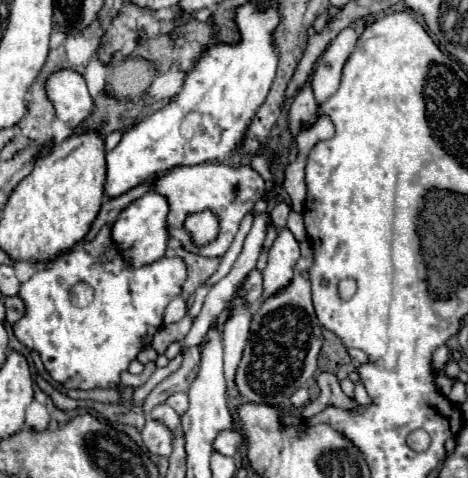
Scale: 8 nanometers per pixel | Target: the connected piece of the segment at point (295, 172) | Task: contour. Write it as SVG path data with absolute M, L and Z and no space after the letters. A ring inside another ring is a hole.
M298 158L286 168L282 190L290 196L292 210L302 212L306 200L306 184L304 184L304 162L300 162Z

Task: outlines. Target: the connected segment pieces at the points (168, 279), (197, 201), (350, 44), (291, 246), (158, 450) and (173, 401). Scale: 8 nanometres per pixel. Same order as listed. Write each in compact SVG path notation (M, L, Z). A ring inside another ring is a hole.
M104 226L94 240L76 244L70 252L38 266L36 274L20 286L18 296L26 304L26 316L14 324L14 334L24 346L40 354L44 368L56 382L64 384L64 388L114 388L120 384L120 374L128 370L138 352L150 346L152 336L162 326L162 314L168 302L180 294L184 280L186 266L180 258L160 258L152 266L126 268L110 240L110 226Z
M204 162L198 166L176 166L170 168L166 174L158 174L152 180L152 190L156 194L162 194L168 200L168 232L170 238L176 238L182 242L182 248L188 252L196 252L198 256L224 256L230 248L234 234L238 232L238 226L242 218L252 210L252 206L264 196L266 182L252 166L240 166L232 168L222 162ZM212 210L220 220L220 232L218 240L206 244L204 248L198 248L190 242L190 234L184 230L184 218L192 212Z
M344 28L330 42L326 52L316 62L316 68L312 72L312 90L314 90L318 104L328 100L338 90L344 62L352 54L356 40L358 40L358 32L354 28Z
M282 228L268 252L268 264L264 268L264 296L276 294L290 280L294 266L300 258L300 244L288 228Z
M148 418L146 426L142 428L142 440L148 446L148 450L152 454L160 454L166 458L172 452L172 436L174 436L174 430L170 430L168 426L164 426L154 418Z
M178 392L178 394L172 394L172 396L168 396L168 400L166 400L166 404L168 406L172 406L180 416L184 416L184 412L188 410L188 396L184 394L184 392Z

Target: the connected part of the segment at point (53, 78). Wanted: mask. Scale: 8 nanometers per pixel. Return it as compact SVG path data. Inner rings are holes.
M70 68L56 70L48 76L46 94L48 100L54 104L56 118L60 118L70 128L82 124L94 108L94 100L86 88L82 74Z

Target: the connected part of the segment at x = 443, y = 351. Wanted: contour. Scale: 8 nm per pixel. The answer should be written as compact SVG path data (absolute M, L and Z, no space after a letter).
M440 346L440 348L436 348L434 354L432 354L432 368L438 372L438 370L448 362L448 358L450 358L450 350L448 350L448 346Z

